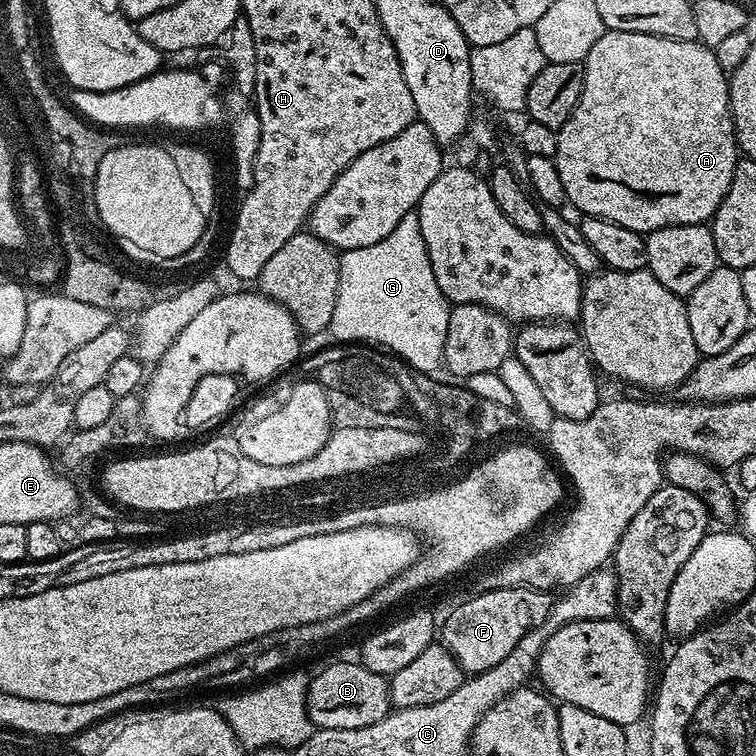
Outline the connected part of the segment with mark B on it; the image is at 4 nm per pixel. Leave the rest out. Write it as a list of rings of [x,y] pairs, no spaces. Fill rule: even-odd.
[[[359,661],[334,662],[312,676],[307,690],[309,721],[324,729],[361,729],[374,725],[392,710],[387,677],[375,674]]]

